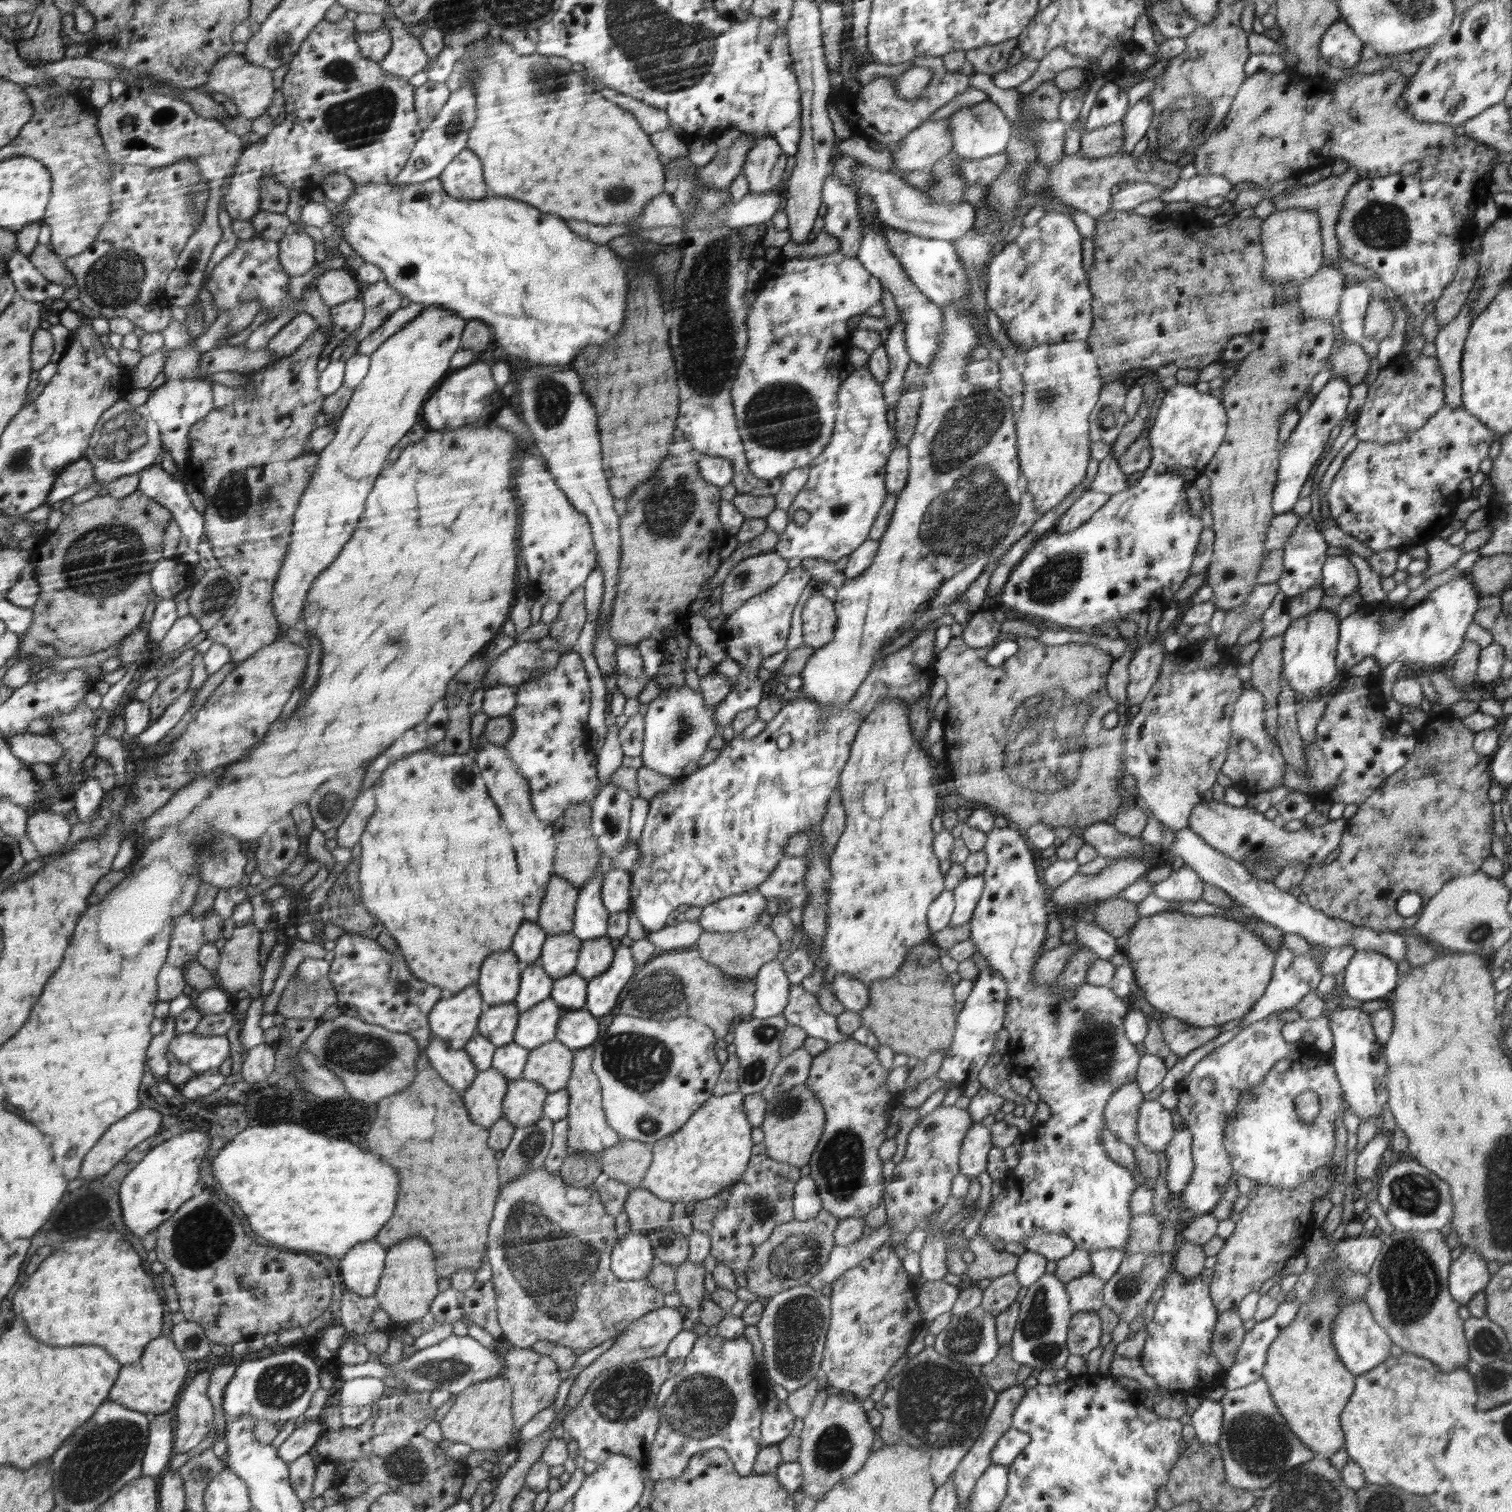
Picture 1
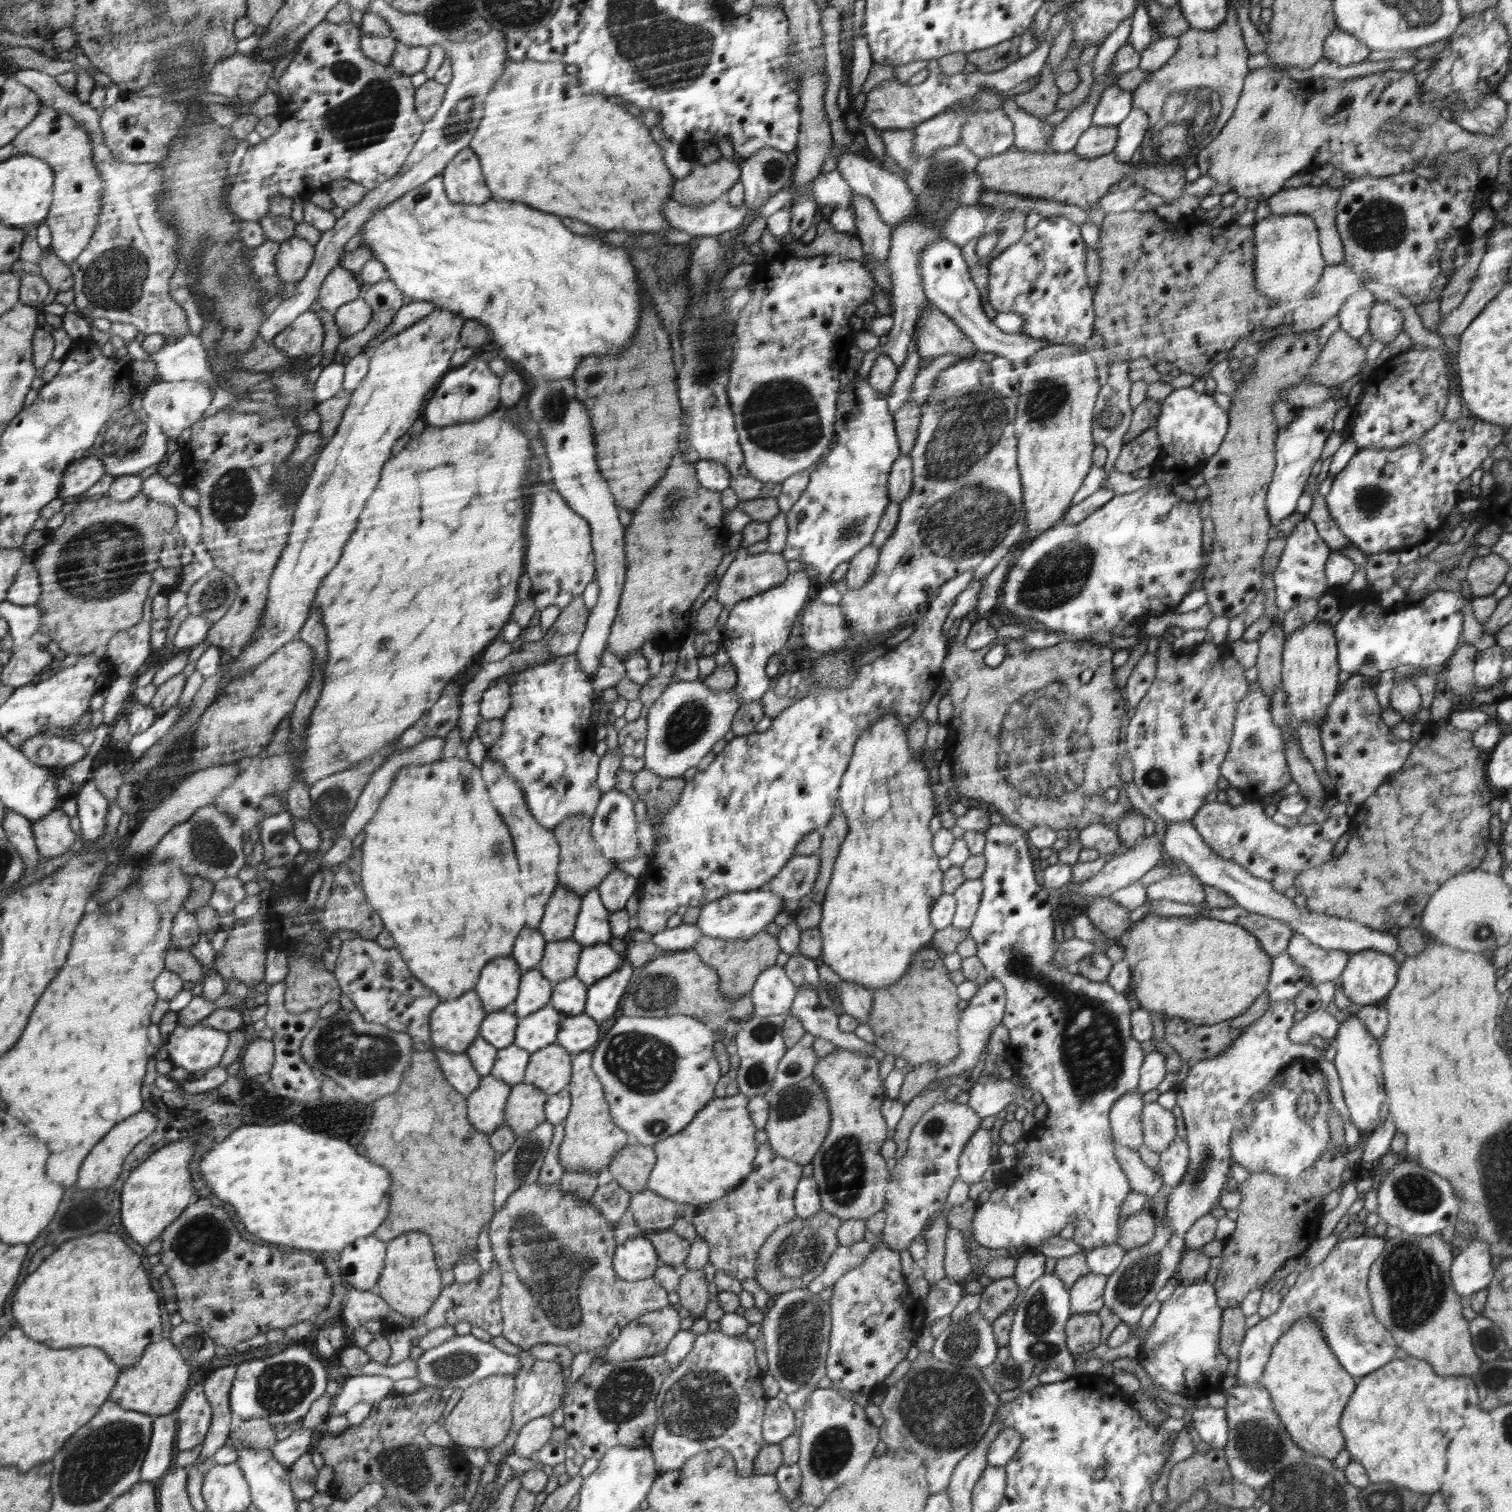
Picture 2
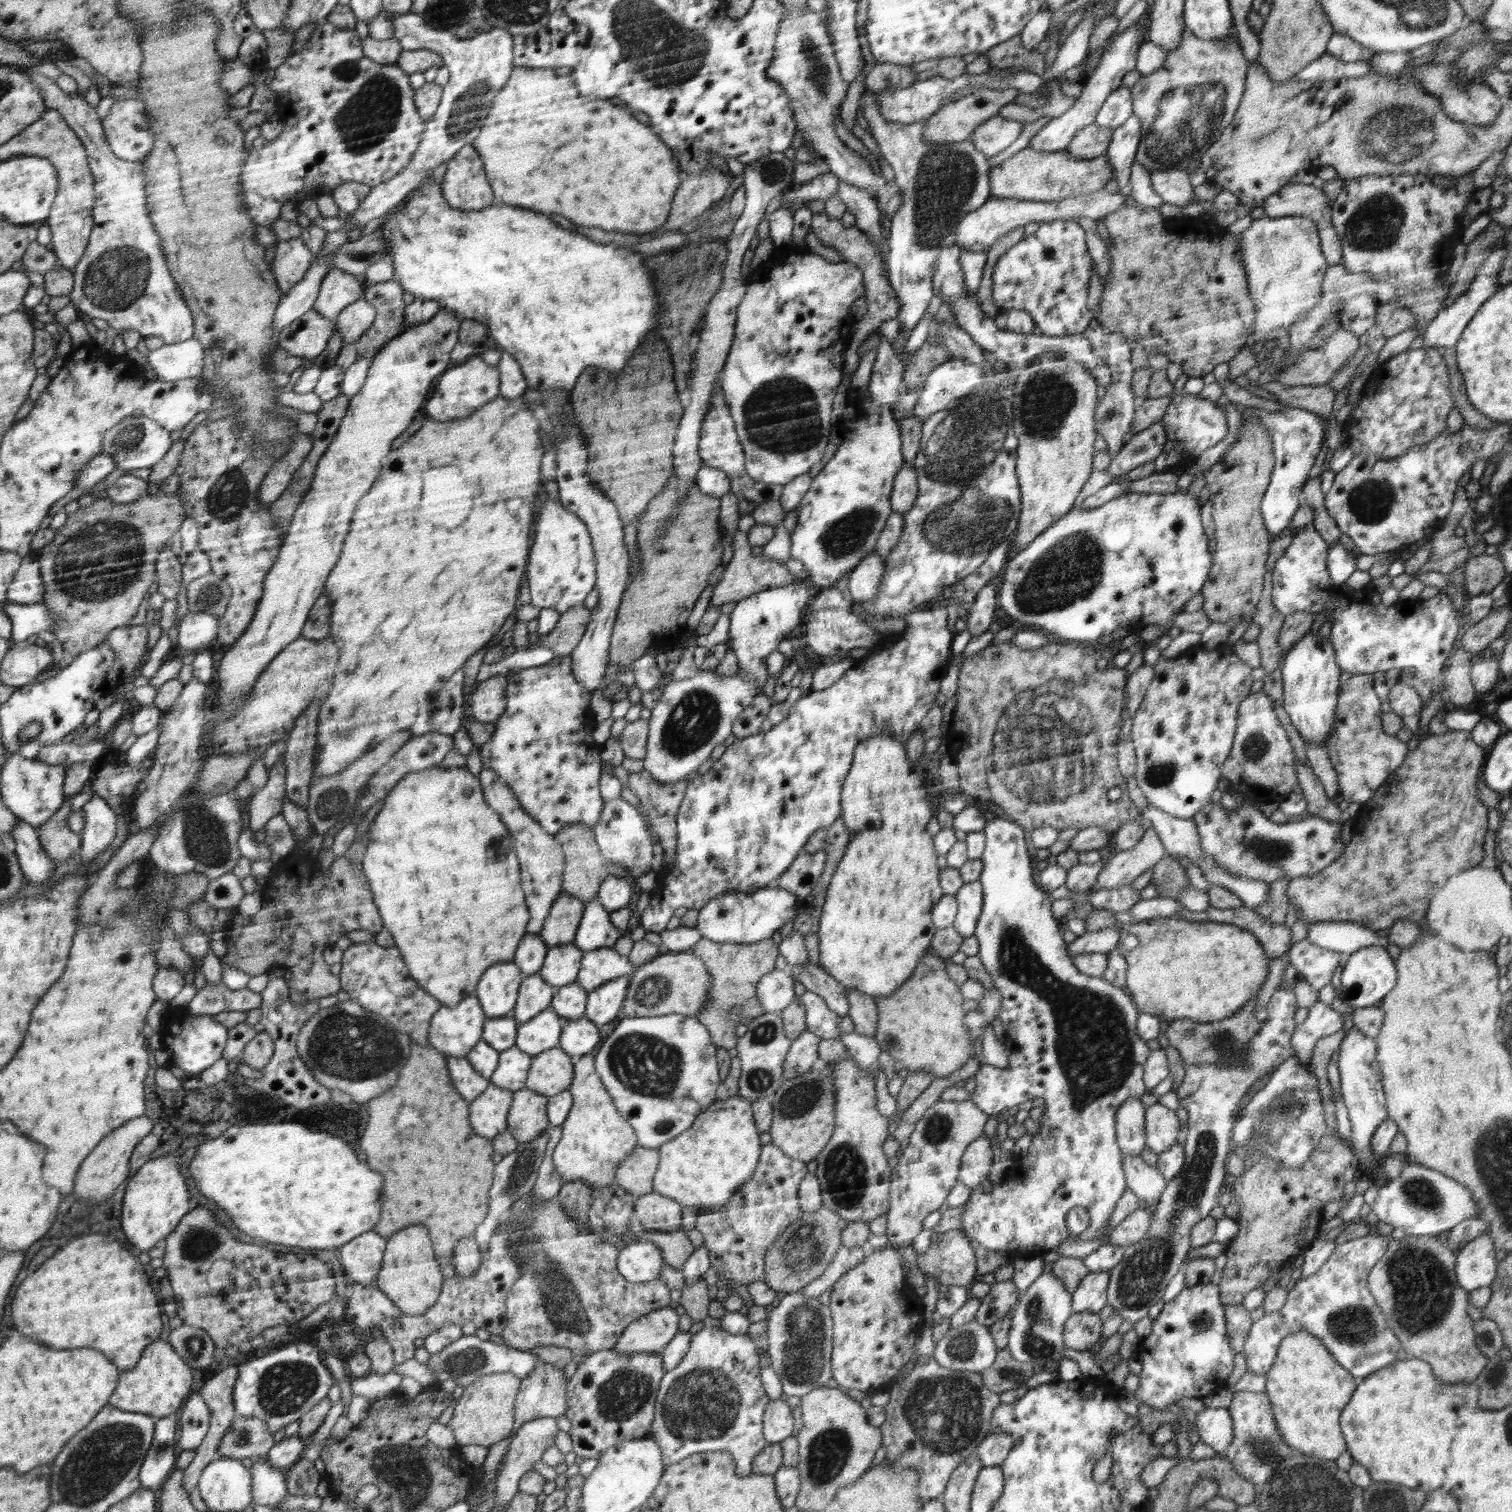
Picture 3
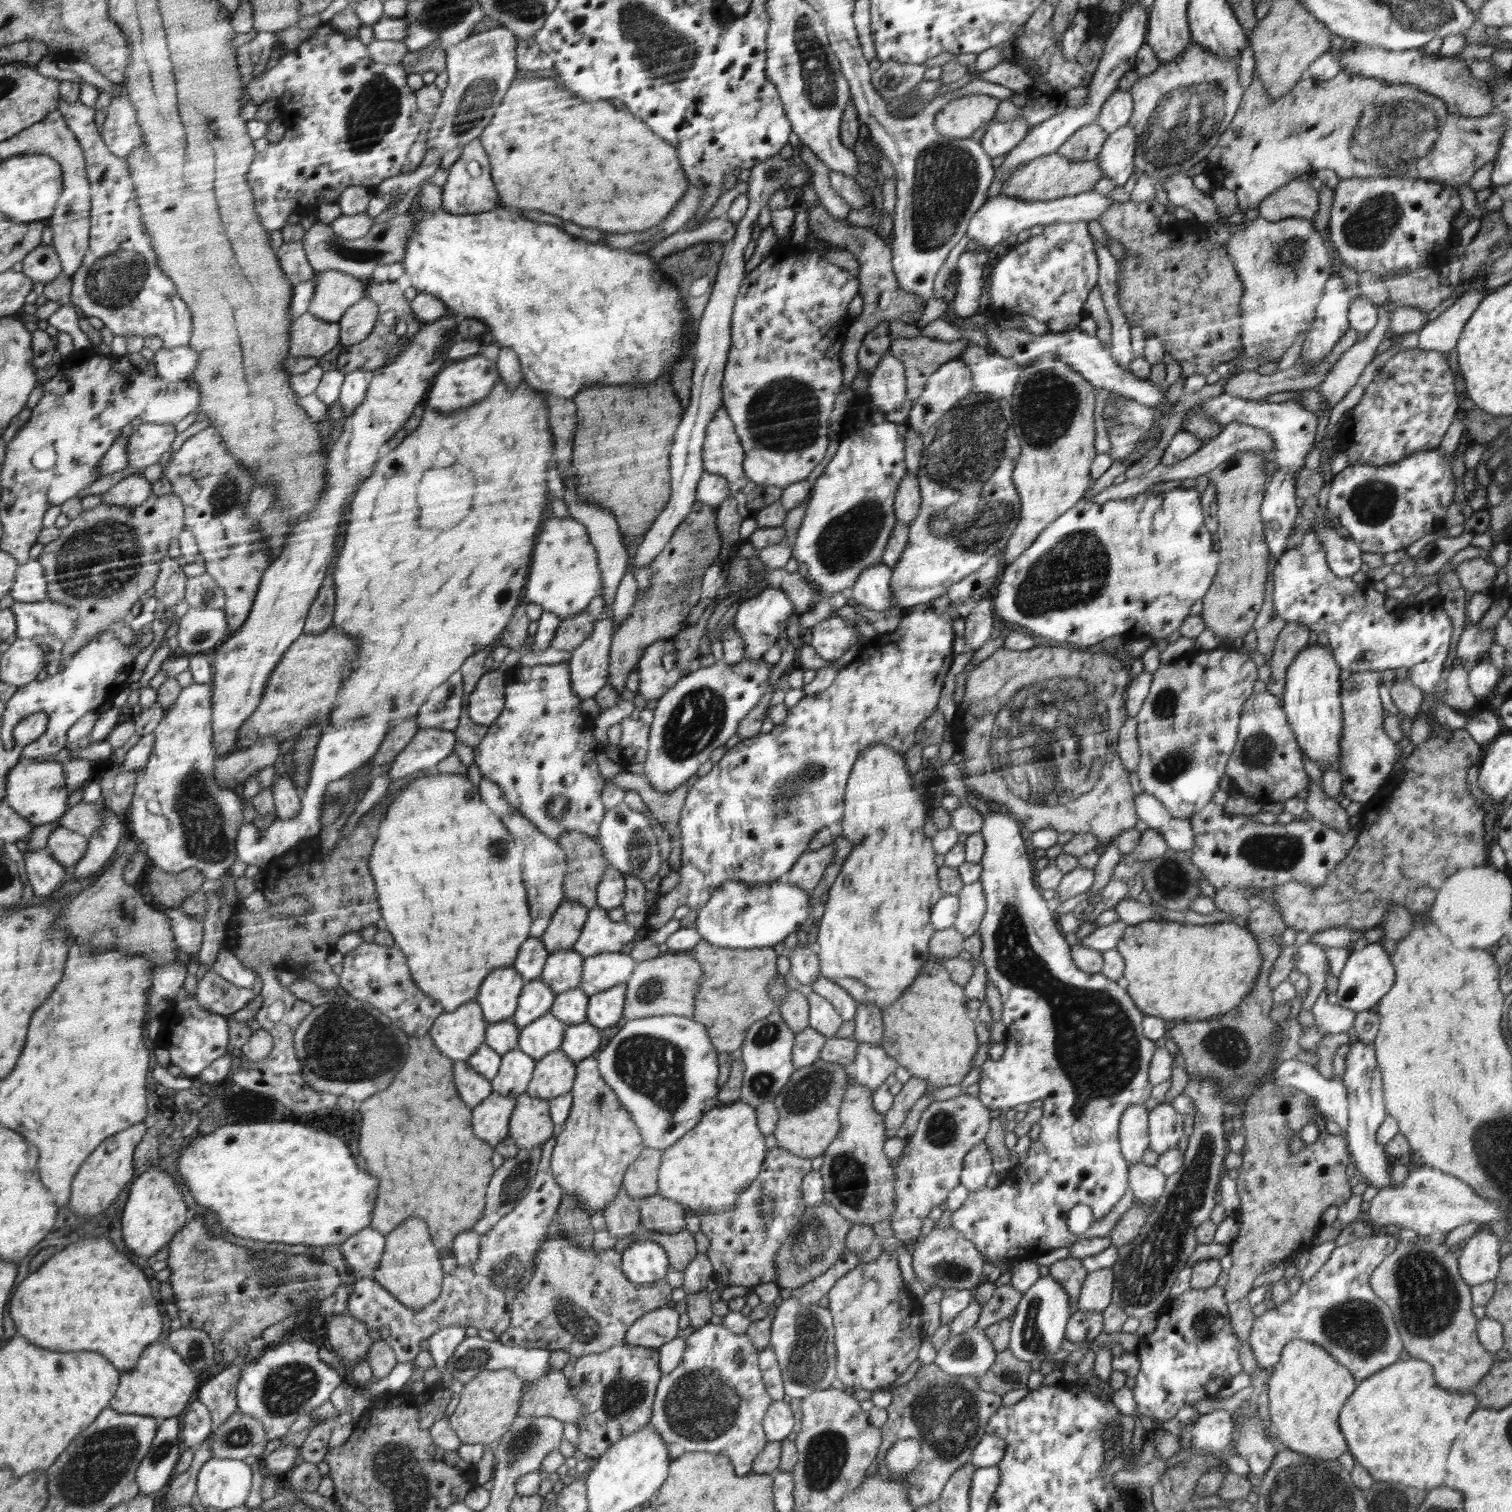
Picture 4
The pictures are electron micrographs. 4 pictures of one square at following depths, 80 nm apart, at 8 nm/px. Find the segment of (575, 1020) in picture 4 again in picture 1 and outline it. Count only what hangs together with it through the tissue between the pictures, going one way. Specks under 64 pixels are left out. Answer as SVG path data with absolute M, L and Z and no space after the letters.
M574 970L569 975L556 979L550 997L560 1005L563 1011L582 1009L588 998L588 981Z

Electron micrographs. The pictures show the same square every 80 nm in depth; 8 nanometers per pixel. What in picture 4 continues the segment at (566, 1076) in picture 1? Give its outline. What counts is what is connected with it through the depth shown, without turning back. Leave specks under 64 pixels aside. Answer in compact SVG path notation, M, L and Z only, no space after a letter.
M561 1050L551 1052L542 1059L536 1059L536 1068L525 1092L539 1099L554 1099L572 1090L575 1083L574 1074L577 1074L577 1068L565 1052Z

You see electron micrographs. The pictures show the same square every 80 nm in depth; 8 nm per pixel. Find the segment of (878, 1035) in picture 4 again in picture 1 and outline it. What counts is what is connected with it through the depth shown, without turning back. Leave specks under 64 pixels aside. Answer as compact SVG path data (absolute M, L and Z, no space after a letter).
M836 973L834 980L827 984L834 990L836 998L842 1002L845 1010L857 1012L864 1010L869 1004L869 987L851 974Z

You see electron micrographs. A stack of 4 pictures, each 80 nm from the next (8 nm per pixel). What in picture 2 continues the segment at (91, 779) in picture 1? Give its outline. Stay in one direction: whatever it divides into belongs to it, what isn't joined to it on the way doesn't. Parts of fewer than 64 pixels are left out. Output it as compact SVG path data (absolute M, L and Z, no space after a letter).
M88 781L75 795L78 802L78 814L82 820L84 838L96 845L106 832L108 812L111 800L104 796L97 782Z

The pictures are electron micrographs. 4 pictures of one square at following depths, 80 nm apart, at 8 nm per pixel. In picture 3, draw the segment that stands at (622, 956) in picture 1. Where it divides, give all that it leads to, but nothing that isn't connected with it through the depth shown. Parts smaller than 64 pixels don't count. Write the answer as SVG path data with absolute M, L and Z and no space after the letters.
M629 975L619 976L617 979L609 980L608 983L588 992L584 1016L596 1024L612 1022L622 1008L628 983Z

